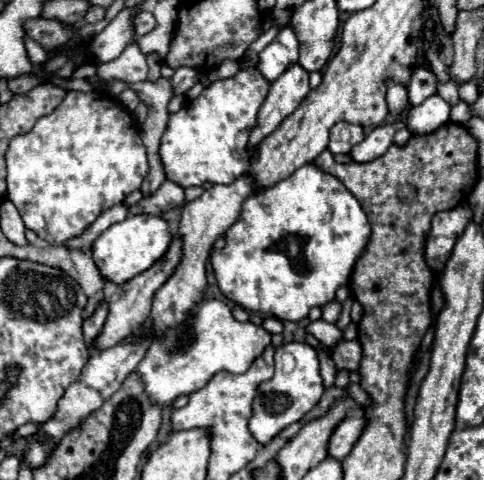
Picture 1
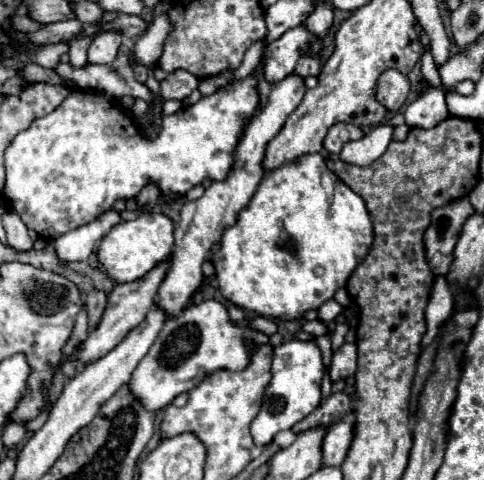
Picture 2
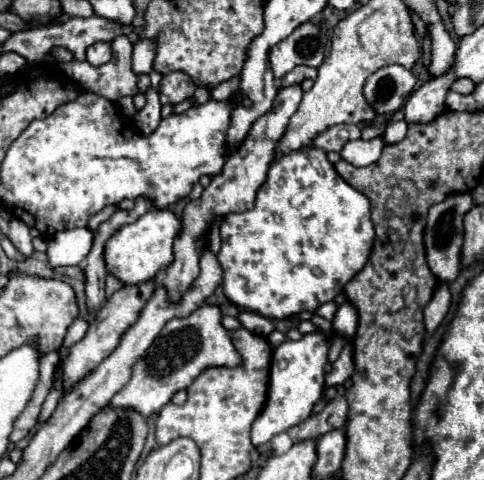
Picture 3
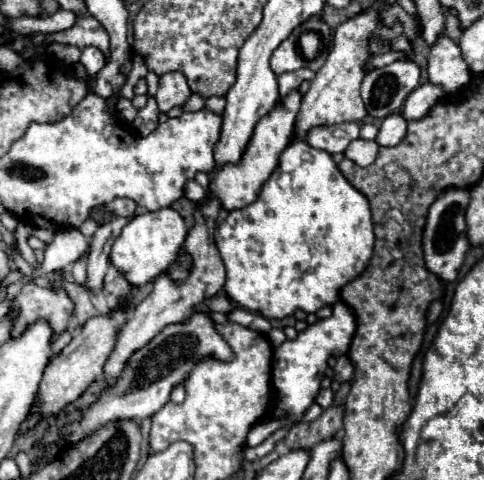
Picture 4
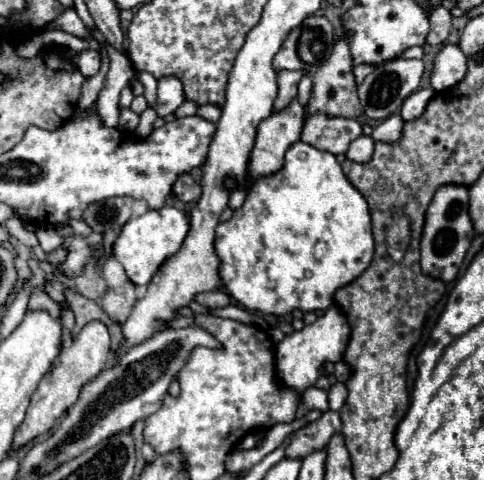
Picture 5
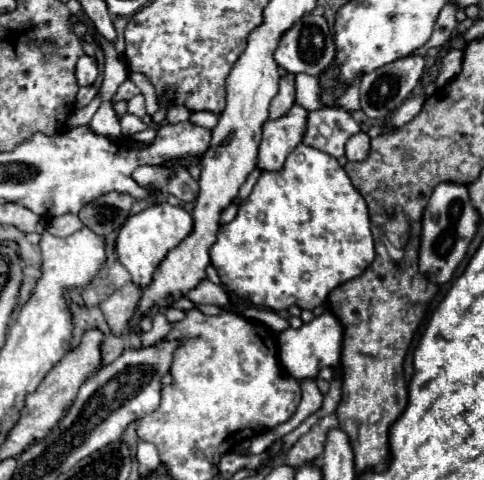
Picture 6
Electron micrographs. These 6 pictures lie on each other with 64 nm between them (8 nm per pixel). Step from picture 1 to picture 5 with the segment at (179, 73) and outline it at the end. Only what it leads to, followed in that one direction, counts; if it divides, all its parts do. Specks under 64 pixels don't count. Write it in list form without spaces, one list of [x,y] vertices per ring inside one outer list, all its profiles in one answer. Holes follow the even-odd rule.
[[[166,76],[158,82],[158,104],[156,104],[156,114],[160,118],[166,118],[172,114],[180,104],[184,102],[184,90],[182,82],[174,76]]]

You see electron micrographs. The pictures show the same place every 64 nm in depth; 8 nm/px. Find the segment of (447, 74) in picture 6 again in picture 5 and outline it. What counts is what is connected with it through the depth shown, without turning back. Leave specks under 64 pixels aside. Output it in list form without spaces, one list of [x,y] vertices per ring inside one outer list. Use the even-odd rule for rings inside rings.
[[[444,44],[442,52],[434,60],[434,70],[432,70],[432,88],[440,92],[440,88],[452,88],[460,76],[464,76],[464,52],[454,46],[454,44]]]

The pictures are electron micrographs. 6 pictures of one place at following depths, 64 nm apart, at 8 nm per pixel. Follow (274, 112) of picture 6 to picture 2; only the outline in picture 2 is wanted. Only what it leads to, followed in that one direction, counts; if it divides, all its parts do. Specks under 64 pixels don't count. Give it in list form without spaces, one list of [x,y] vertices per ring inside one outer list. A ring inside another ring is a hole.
[[[300,58],[300,64],[296,64],[294,74],[300,78],[308,78],[308,76],[318,76],[320,72],[320,58]]]

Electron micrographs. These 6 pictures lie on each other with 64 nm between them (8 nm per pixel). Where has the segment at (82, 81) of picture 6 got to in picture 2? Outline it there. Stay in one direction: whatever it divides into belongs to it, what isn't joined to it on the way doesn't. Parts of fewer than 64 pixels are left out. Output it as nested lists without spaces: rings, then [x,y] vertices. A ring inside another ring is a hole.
[[[118,32],[98,34],[88,48],[88,62],[90,64],[110,64],[118,56],[120,42],[122,42],[122,34]]]

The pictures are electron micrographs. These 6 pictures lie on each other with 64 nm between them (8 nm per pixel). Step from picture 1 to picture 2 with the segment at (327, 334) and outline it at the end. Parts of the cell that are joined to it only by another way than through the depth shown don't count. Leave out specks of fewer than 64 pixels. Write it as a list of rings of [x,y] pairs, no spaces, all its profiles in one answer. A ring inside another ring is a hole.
[[[312,320],[312,322],[304,322],[304,326],[302,326],[302,330],[304,332],[308,332],[310,336],[322,336],[322,334],[326,334],[326,324],[324,322],[320,322],[320,320]]]

